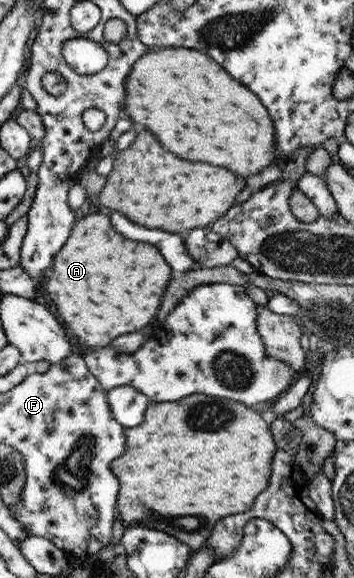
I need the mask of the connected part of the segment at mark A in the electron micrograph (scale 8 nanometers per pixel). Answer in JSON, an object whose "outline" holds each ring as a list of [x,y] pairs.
{"outline":[[[94,212],[74,224],[70,239],[64,243],[58,255],[54,256],[52,277],[46,283],[46,291],[50,293],[56,309],[60,311],[66,329],[70,329],[72,335],[80,339],[78,343],[94,349],[108,346],[118,335],[134,333],[146,327],[158,313],[170,277],[170,267],[166,265],[166,261],[154,245],[124,239],[110,225],[108,215]]]}

